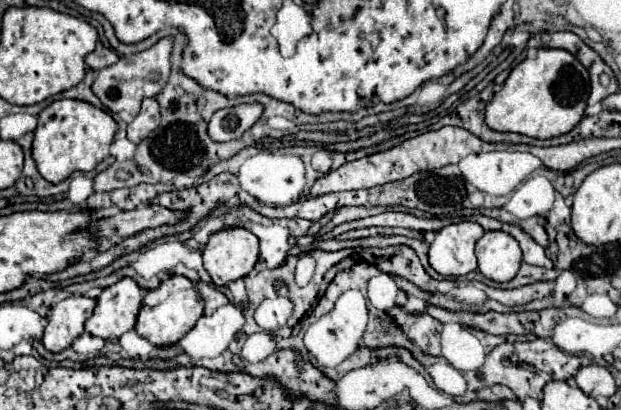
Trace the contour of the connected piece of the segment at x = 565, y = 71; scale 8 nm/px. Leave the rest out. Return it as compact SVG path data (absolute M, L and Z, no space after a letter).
M541 47L535 55L513 67L501 91L493 95L485 109L485 123L495 131L513 131L535 139L559 137L583 119L589 91L589 71L573 53Z

